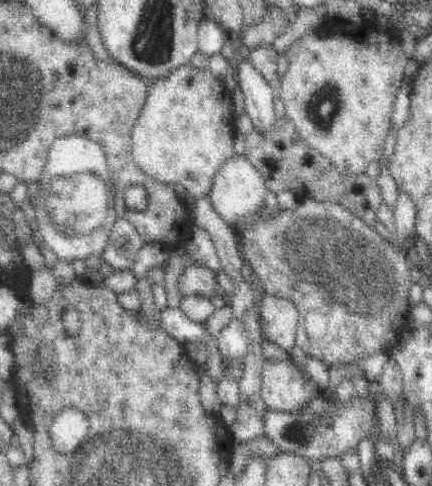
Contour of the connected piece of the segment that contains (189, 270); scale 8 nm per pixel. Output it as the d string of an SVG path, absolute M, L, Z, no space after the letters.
M188 265L182 271L177 282L177 293L183 297L207 296L208 298L218 293L216 272L205 266Z

